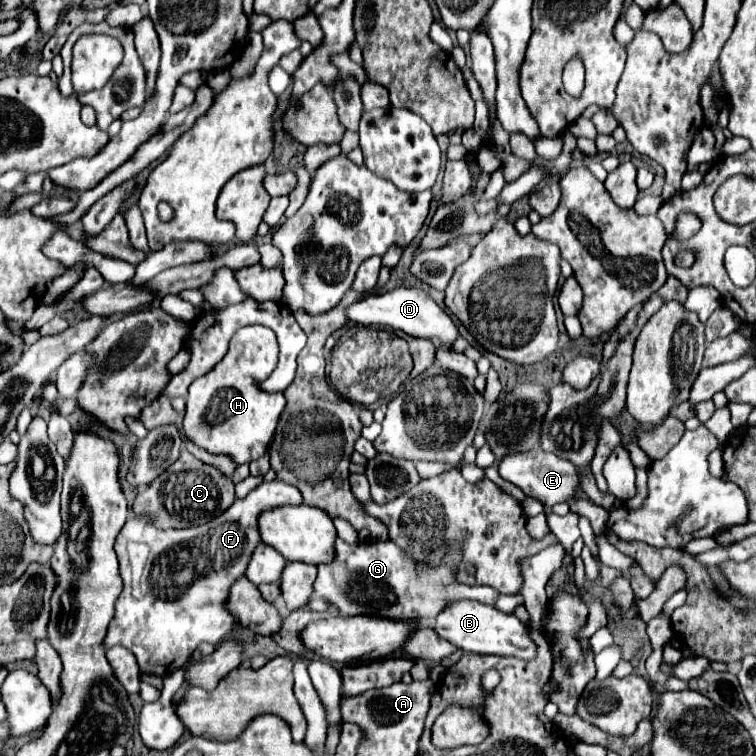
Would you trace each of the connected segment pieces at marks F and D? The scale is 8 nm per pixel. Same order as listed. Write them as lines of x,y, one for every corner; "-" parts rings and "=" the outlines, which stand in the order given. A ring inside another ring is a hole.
273,479
273,481
263,481
259,487
255,487
245,499
237,499
223,515
215,517
213,521
193,527
193,529
167,529
159,531
153,525
149,525
143,517
133,517
125,523
123,531
117,537
115,543
115,553
119,559
121,567
121,577
123,577
123,591
115,603
115,617
109,623
107,635
105,635
105,649
123,645
127,647
135,659
137,665
143,673
147,675
157,675
165,677
175,669
181,669
185,661
189,661
191,653
197,649
199,643
211,643
211,645
221,645
225,639
231,637
231,629
235,625
235,619
229,615
229,611
223,609
225,597
229,595
229,587
237,577
241,577
247,569
249,557
253,549
257,547
259,533
257,533
257,517
265,509
281,507
281,505
301,505
301,493
297,487
-
127,543
147,543
149,555
147,563
143,569
143,599
135,599
131,595
129,587
129,553
127,553
=
397,287
385,293
371,293
363,297
361,301
355,301
345,309
347,319
355,325
371,327
371,325
383,325
391,329
399,329
407,333
409,337
417,339
439,339
441,343
453,343
457,339
457,327
453,319
421,289
417,287

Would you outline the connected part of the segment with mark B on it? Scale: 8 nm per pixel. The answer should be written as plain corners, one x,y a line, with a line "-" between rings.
453,601
443,607
437,615
435,633
441,639
447,639
451,645
469,651
469,653
487,653
487,655
513,655
521,659
535,657
535,645
531,643
525,625
511,613
501,613
491,605
481,605
479,601

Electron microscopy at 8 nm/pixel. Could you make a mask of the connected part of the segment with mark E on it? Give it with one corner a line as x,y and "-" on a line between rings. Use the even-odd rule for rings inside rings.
541,449
505,455
497,463
497,471
505,481
519,487
527,497
539,499
547,509
551,509
557,503
569,501
579,493
579,473
577,473
575,465
565,461
565,459
559,459
553,453
545,453

